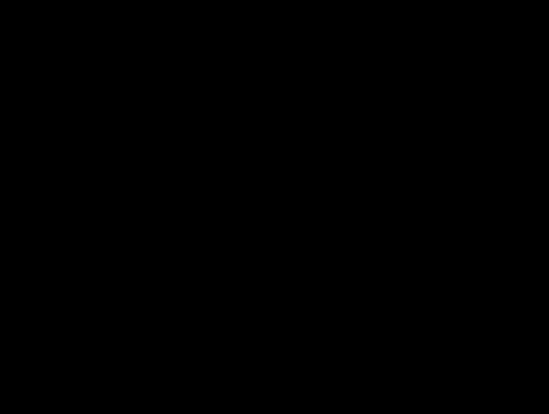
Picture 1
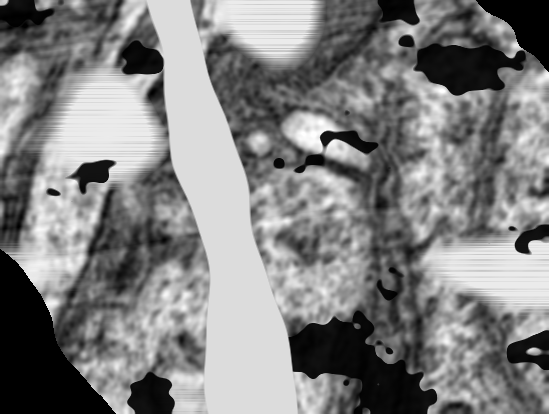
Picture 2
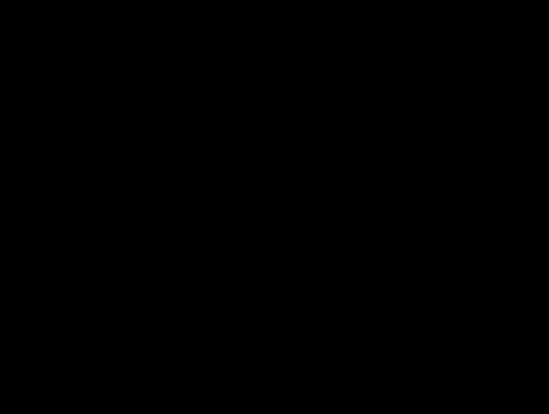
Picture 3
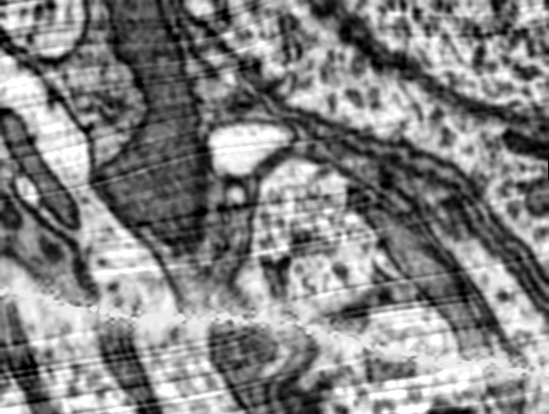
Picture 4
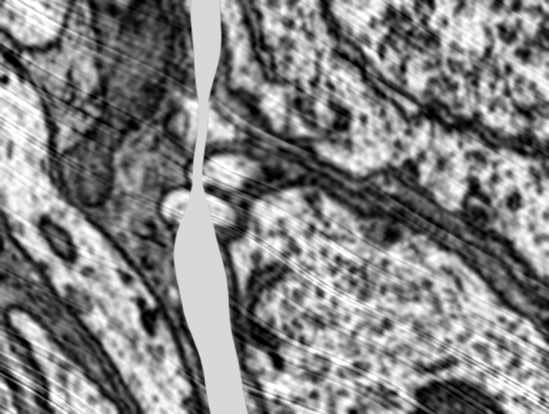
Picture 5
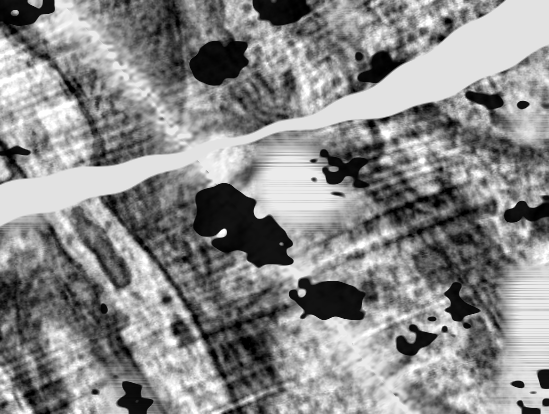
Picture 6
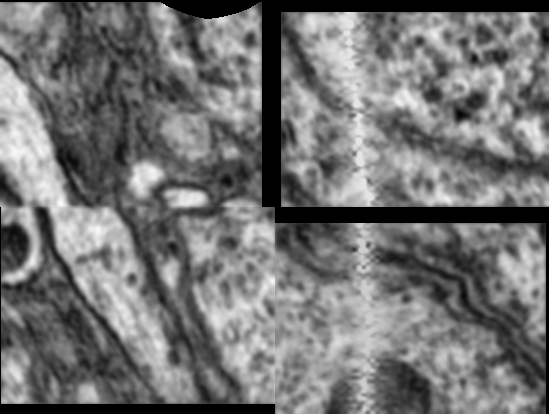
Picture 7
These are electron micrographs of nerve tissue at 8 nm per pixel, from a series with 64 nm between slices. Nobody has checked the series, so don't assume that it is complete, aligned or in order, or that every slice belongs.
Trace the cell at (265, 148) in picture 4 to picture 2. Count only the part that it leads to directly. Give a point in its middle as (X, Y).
(311, 131)

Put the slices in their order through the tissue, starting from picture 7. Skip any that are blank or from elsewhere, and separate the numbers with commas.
7, 5, 6, 2, 4

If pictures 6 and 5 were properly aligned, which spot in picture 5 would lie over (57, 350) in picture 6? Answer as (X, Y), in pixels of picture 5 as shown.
(23, 331)

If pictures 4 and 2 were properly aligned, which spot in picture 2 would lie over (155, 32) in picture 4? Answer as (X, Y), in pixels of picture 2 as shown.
(363, 14)

